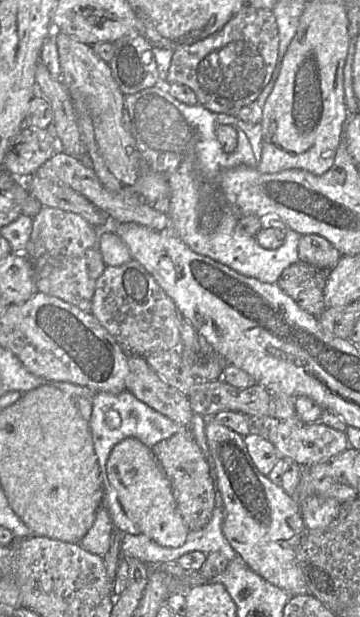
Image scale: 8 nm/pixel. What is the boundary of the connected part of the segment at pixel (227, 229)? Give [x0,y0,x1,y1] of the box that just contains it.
[124,84,301,284]

